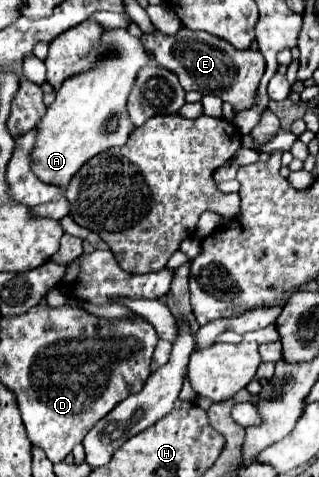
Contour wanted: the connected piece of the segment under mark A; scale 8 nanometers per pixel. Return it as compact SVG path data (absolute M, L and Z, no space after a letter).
M106 30L106 34L102 36L104 44L110 44L114 48L112 54L106 54L104 58L100 58L100 62L96 62L96 68L72 76L68 78L62 88L56 92L54 102L48 106L46 116L40 120L38 128L36 128L36 144L32 148L32 172L44 180L44 184L56 184L60 188L66 188L72 180L72 176L96 154L114 148L114 146L124 146L130 132L134 130L128 112L126 112L126 98L136 82L136 74L142 66L146 66L150 60L146 56L146 52L142 50L142 42L134 36L130 36L126 30Z

